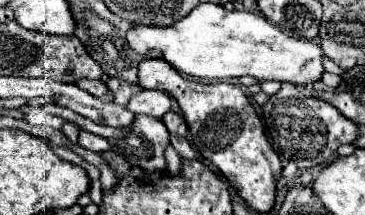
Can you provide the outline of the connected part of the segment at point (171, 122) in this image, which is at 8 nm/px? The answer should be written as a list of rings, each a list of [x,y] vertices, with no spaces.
[[[169,111],[167,117],[163,117],[163,123],[165,127],[169,129],[169,133],[175,133],[175,135],[181,135],[181,137],[187,137],[189,129],[187,129],[187,123],[183,121],[181,115],[177,115],[175,111]]]

